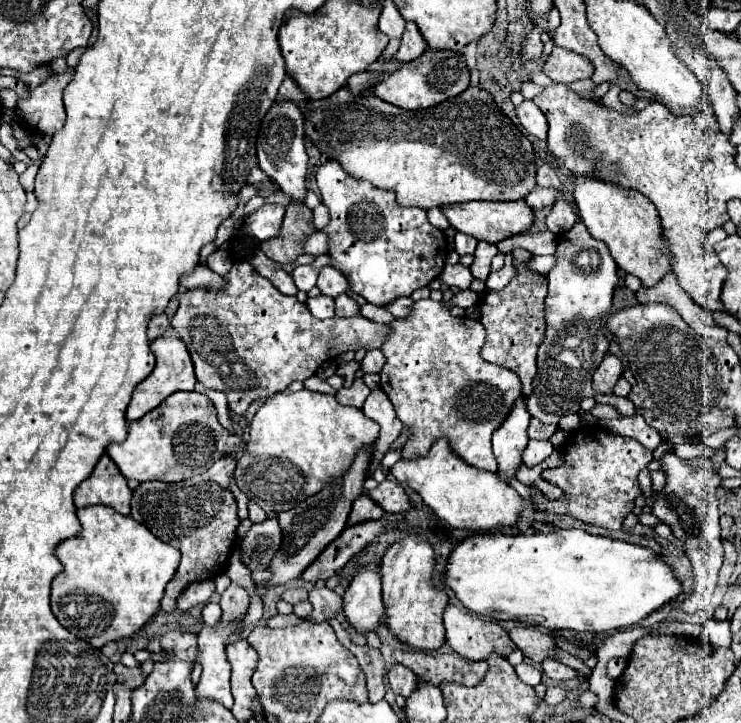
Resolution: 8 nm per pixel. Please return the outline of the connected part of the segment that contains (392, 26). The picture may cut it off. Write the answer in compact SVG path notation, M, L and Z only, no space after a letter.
M384 1L384 9L382 9L382 15L380 15L380 31L388 35L390 43L386 47L386 51L382 51L380 59L378 61L394 61L396 57L396 51L400 47L400 39L402 39L402 33L404 33L404 25L406 21L402 19L402 15L398 13L396 5L392 1Z

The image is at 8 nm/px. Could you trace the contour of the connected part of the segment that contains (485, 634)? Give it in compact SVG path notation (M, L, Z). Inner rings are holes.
M450 605L444 613L446 643L470 661L486 661L490 655L508 657L514 651L514 641L496 621L484 621L482 617Z

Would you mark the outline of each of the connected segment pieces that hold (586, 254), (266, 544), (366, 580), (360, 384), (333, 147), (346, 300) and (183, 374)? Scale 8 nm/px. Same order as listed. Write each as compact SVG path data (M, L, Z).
M582 221L566 231L556 247L556 265L546 275L546 337L538 351L538 375L526 399L528 413L542 423L554 423L564 415L578 413L584 397L596 397L592 373L602 363L610 339L606 337L606 317L612 307L612 293L618 283L618 269L608 247L590 237Z
M268 517L262 523L254 523L244 539L240 541L242 563L250 569L254 583L266 583L270 579L270 559L274 559L278 547L282 545L282 529L276 517Z
M376 565L362 569L344 593L344 615L360 635L376 631L382 623L384 603L380 591L380 569Z
M356 377L350 387L342 387L342 389L336 393L336 399L338 399L342 405L350 405L350 407L362 409L362 405L364 405L364 401L366 401L368 395L370 395L370 389L368 389L366 383L362 381L362 377Z
M342 87L340 91L336 91L330 97L324 97L324 99L318 99L318 101L308 101L308 111L310 111L310 115L306 119L306 135L320 149L320 153L328 155L330 159L336 159L344 167L344 171L348 171L352 177L366 179L366 181L370 181L370 183L374 183L376 187L382 187L382 189L392 189L402 207L432 209L432 207L444 207L444 205L454 205L454 203L462 203L462 201L476 201L476 199L518 201L518 199L524 199L532 187L536 187L536 165L534 165L532 143L520 133L520 129L510 121L510 117L502 113L502 109L496 105L492 95L484 89L480 89L480 87L468 87L464 93L452 97L452 99L448 99L448 101L436 105L436 107L424 109L424 111L406 111L406 109L400 109L396 105L390 105L390 103L374 97L372 93L362 97L362 95L350 93L348 87Z
M338 295L336 297L336 315L340 317L354 317L360 313L360 305L350 295Z
M158 337L156 341L150 343L150 347L152 347L152 353L156 355L156 367L134 389L132 399L128 403L128 411L126 411L128 421L136 421L136 419L144 417L148 411L156 409L168 395L172 395L176 391L194 391L194 385L196 385L196 375L194 375L194 365L192 365L190 353L186 351L186 345L178 337Z

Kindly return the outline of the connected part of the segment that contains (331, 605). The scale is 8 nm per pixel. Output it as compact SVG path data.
M312 587L310 591L310 603L314 607L312 615L308 617L312 623L322 623L322 621L328 621L332 617L336 617L342 609L342 597L326 587L322 589L316 589Z

